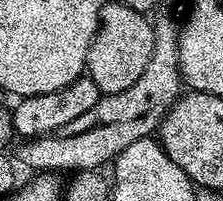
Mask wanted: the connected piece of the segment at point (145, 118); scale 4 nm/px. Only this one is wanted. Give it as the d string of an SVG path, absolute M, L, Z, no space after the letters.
M168 18L155 19L152 31L154 52L150 52L150 61L142 71L142 76L138 76L138 80L134 80L126 92L103 95L98 104L94 104L94 108L70 120L70 124L62 124L62 128L52 134L27 139L20 150L21 167L29 166L32 172L99 171L107 167L123 150L130 148L134 140L153 137L159 131L166 112L170 112L182 93L182 79L176 43L177 23L172 23Z

